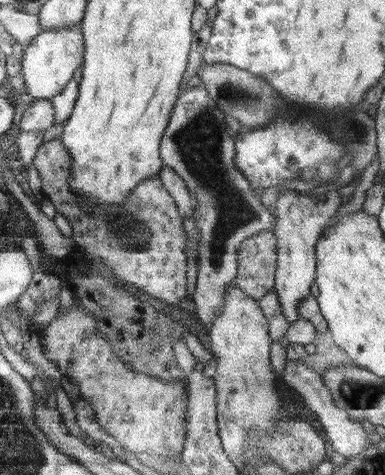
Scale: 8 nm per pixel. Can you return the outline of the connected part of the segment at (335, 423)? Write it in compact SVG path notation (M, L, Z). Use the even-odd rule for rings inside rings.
M286 360L282 376L284 383L287 383L304 401L306 409L309 409L310 416L315 417L322 426L325 433L325 439L330 443L332 451L340 453L345 459L360 453L369 446L367 433L362 430L358 422L352 421L345 411L338 409L332 401L329 391L321 380L319 370L310 362L295 362Z

